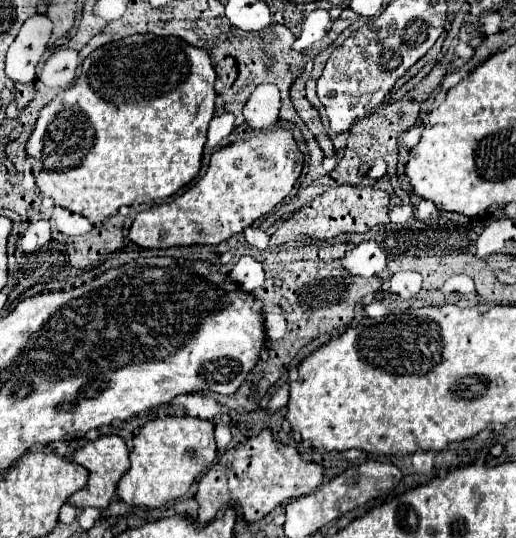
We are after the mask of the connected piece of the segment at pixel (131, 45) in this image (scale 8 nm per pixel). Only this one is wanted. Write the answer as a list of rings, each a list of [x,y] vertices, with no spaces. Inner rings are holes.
[[[130,35],[120,41],[108,43],[96,51],[92,51],[82,65],[82,73],[76,79],[76,85],[58,93],[54,101],[42,107],[40,117],[36,121],[34,133],[30,135],[26,143],[26,153],[32,161],[32,173],[36,177],[36,185],[42,191],[42,195],[50,197],[58,207],[64,207],[72,213],[78,213],[86,219],[90,219],[92,225],[102,223],[106,217],[118,213],[122,205],[142,205],[148,201],[158,201],[158,199],[168,199],[172,197],[178,189],[188,185],[200,171],[200,159],[202,159],[202,149],[206,145],[206,131],[208,123],[214,117],[214,103],[216,103],[216,91],[214,91],[214,81],[216,81],[216,71],[212,67],[210,55],[204,49],[198,49],[178,37],[158,37],[158,35]]]

